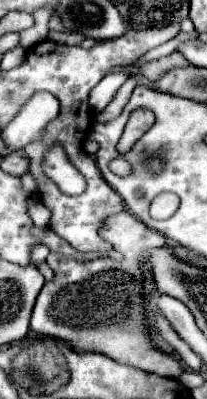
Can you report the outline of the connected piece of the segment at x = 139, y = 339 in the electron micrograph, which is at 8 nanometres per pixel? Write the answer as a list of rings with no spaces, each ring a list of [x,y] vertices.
[[[128,211],[108,217],[100,235],[124,255],[124,261],[94,259],[78,263],[66,255],[50,253],[46,263],[52,267],[54,279],[42,287],[36,299],[30,329],[40,335],[68,341],[78,351],[104,351],[104,355],[146,373],[178,379],[182,373],[180,363],[150,343],[142,299],[142,253],[152,247],[162,247],[166,237],[146,227]]]

